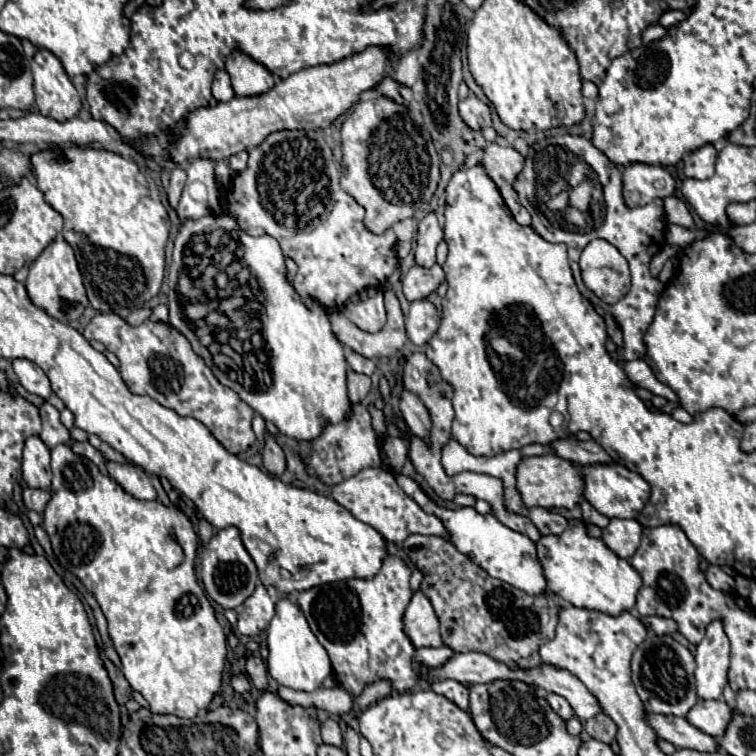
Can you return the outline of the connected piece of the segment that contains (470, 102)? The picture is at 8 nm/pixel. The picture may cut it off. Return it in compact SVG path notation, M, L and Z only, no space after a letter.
M470 94L466 100L460 102L460 116L472 130L484 130L492 126L488 106L480 102L474 94Z

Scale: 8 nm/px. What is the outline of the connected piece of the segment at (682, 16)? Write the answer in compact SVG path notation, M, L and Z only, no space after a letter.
M668 10L666 14L662 14L660 24L662 24L664 28L672 28L672 26L676 26L678 22L682 22L682 20L686 20L686 18L688 18L688 14L682 12L682 10Z

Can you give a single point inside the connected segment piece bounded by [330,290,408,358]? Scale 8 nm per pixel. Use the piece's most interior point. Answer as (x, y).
(384, 344)

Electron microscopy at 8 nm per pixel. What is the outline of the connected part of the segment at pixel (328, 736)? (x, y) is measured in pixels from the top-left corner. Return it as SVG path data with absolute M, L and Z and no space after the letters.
M328 718L324 724L322 724L322 740L326 744L332 744L332 746L342 746L342 728L338 726L336 720Z

